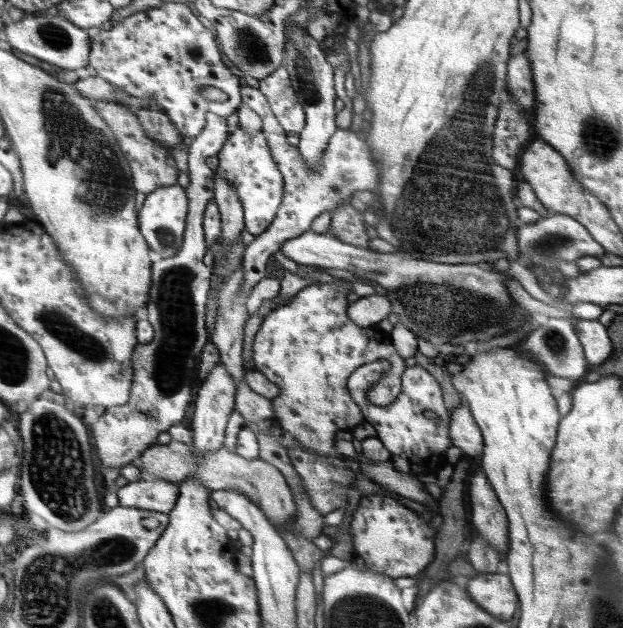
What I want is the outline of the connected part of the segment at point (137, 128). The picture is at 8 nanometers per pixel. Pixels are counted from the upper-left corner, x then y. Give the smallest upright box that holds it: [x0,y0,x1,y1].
[97,100,177,195]

